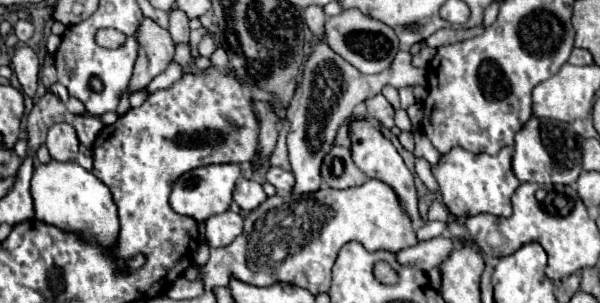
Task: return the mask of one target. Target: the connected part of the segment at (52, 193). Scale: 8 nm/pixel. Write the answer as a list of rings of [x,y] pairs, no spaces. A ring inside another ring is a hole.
[[[48,162],[40,164],[32,176],[32,198],[36,220],[52,224],[64,232],[78,234],[82,240],[102,248],[114,258],[118,246],[118,212],[112,194],[106,184],[102,184],[92,172],[84,170],[76,162]]]

